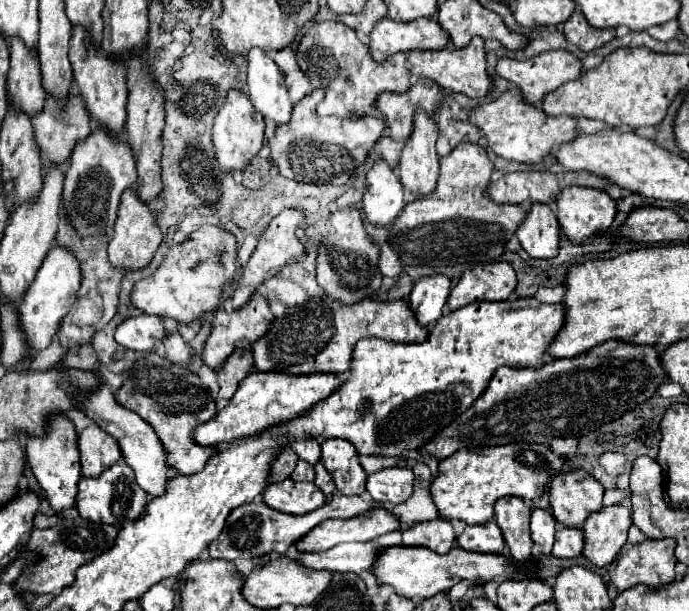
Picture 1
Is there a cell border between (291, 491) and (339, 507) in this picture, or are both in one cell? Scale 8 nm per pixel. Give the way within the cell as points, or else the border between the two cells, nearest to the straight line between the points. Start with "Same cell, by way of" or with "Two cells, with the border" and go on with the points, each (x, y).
Two cells, with the border (263, 502), (267, 507), (275, 509), (275, 511), (291, 515), (310, 513), (325, 505), (326, 502)

